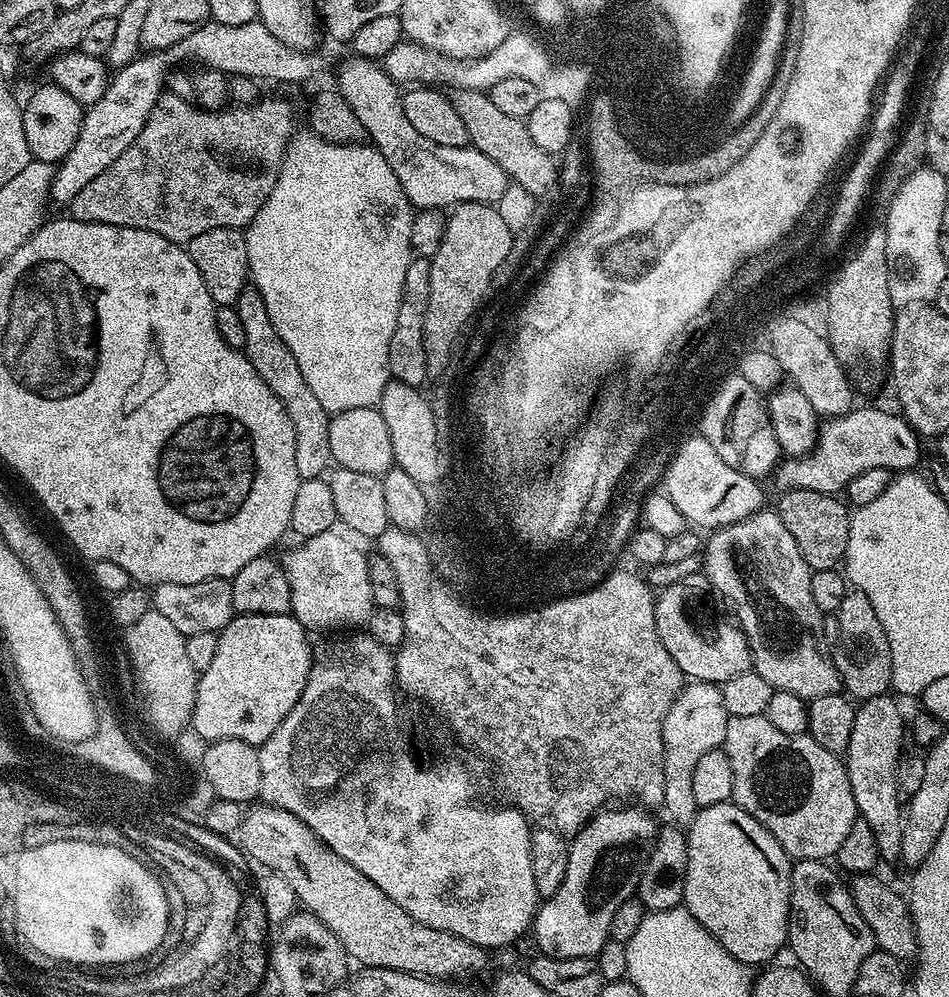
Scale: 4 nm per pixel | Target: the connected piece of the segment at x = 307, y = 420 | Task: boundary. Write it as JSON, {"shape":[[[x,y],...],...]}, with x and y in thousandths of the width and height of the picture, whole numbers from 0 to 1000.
{"shape":[[[258,287],[247,308],[251,311],[251,319],[255,319],[255,328],[259,334],[259,343],[255,350],[257,356],[261,358],[268,371],[272,371],[276,383],[280,383],[280,387],[285,387],[285,391],[293,395],[293,403],[301,407],[301,415],[306,415],[306,423],[310,427],[310,460],[314,466],[314,475],[317,481],[336,481],[347,472],[346,465],[351,464],[346,426],[348,414],[341,410],[339,403],[335,403],[327,387],[322,387],[322,379],[318,379],[318,371],[314,371],[310,355],[306,355],[301,343],[293,339],[289,323],[285,323],[285,315],[280,315],[276,295],[272,295],[268,288]]]}

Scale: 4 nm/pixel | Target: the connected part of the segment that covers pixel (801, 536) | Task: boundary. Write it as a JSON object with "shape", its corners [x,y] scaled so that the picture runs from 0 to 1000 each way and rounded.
{"shape":[[[835,490],[822,497],[820,513],[828,532],[832,532],[845,560],[856,569],[857,574],[875,572],[886,565],[891,556],[896,536],[896,510],[888,501],[858,491]]]}

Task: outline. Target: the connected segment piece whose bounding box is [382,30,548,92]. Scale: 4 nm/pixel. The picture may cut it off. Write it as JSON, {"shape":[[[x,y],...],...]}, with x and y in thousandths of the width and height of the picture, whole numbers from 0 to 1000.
{"shape":[[[548,30],[543,34],[535,35],[529,42],[529,46],[525,46],[525,50],[516,50],[516,54],[506,56],[502,60],[479,60],[476,56],[467,56],[457,50],[449,50],[444,44],[424,42],[419,46],[415,46],[415,50],[411,50],[411,54],[405,56],[403,67],[407,75],[423,86],[469,86],[468,84],[473,84],[473,89],[476,90],[509,92],[518,88],[521,82],[529,82],[529,78],[537,78],[538,76],[549,76],[568,85],[576,77],[577,68],[574,63],[574,56],[570,55],[565,44],[561,44],[558,40],[554,39],[555,34],[555,31]]]}

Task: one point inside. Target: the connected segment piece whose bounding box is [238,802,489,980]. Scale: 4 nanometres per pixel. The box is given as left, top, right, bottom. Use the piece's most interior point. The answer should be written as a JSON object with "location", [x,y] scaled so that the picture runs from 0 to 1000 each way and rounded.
{"location":[391,930]}

